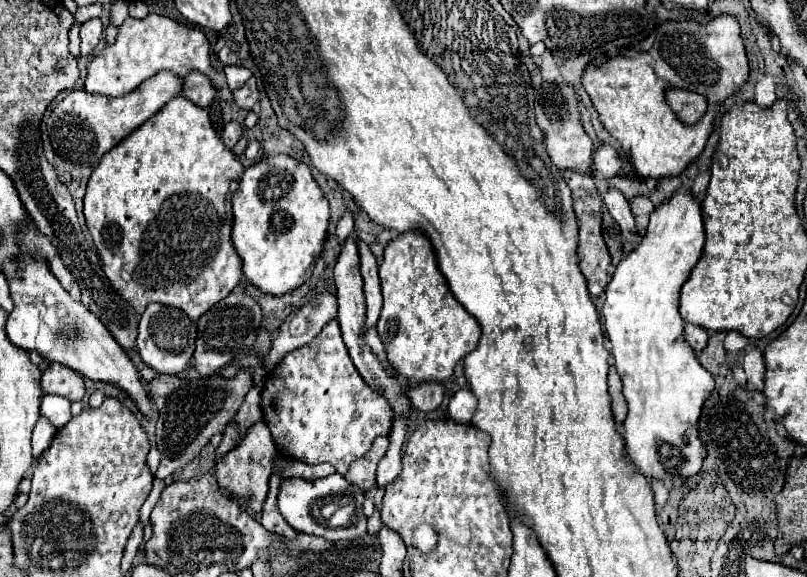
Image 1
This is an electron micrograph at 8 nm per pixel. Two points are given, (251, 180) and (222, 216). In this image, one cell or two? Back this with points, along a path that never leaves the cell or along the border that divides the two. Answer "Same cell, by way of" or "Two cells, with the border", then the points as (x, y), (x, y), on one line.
Two cells, with the border (244, 281), (242, 257), (238, 255), (234, 244), (231, 242), (231, 230), (234, 220), (231, 202), (232, 195), (238, 190), (238, 185), (246, 165)

